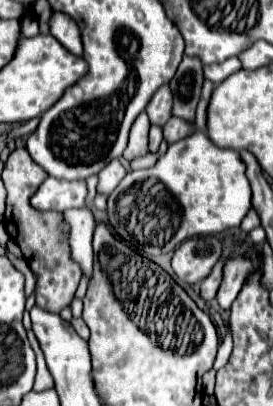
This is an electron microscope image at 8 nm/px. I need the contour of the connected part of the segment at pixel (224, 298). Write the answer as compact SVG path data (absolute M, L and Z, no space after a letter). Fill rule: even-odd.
M233 258L233 262L229 260L225 264L225 272L223 272L223 282L221 288L217 292L217 302L223 310L229 310L231 304L235 302L245 278L249 276L249 272L253 270L251 262L245 258Z

